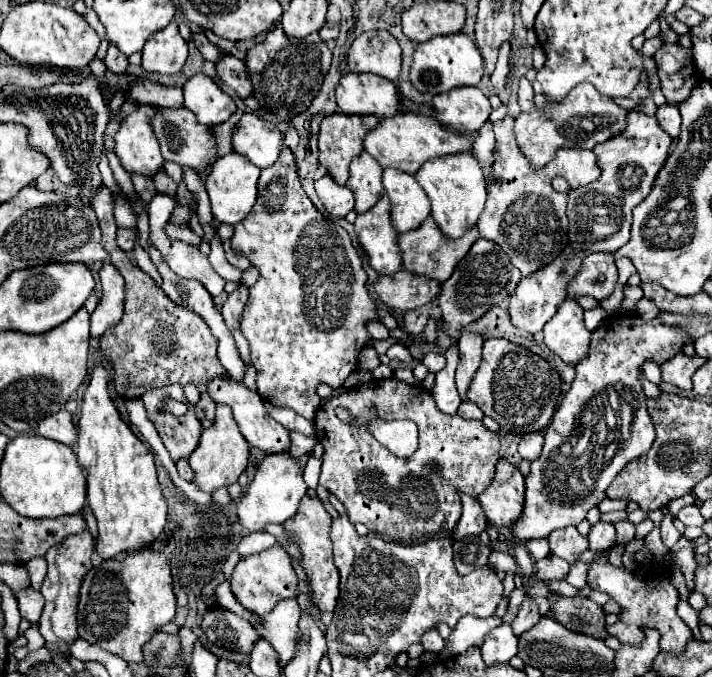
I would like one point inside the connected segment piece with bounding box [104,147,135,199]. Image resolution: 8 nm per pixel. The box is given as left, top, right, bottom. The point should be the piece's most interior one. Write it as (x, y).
(124, 180)

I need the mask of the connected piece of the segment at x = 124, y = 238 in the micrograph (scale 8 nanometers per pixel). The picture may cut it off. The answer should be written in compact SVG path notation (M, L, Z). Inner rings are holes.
M118 229L118 245L124 251L132 251L134 249L134 239L136 239L134 229Z

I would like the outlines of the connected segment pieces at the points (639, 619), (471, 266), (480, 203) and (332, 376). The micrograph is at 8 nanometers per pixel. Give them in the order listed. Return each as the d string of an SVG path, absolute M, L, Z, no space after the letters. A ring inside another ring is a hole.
M610 549L598 551L598 557L594 557L588 563L588 577L586 577L590 589L610 595L610 599L622 607L622 611L618 613L618 625L610 625L608 633L614 635L620 643L640 645L646 639L644 629L650 627L660 633L660 651L682 655L688 641L692 639L692 631L676 613L678 589L674 587L670 573L666 569L662 569L662 575L660 575L656 569L634 569L632 571L626 567L614 567L608 561L608 553ZM654 577L656 577L656 585L652 585Z
M478 239L468 255L456 265L456 271L448 281L444 281L438 305L442 309L442 319L444 319L444 329L456 337L458 327L464 327L478 317L482 317L492 305L502 305L504 299L516 289L520 283L520 271L510 263L508 255L502 251L500 245L488 239Z
M470 153L432 159L424 163L424 167L420 167L420 171L414 177L426 191L432 205L430 215L444 237L460 239L468 229L472 229L478 223L478 217L486 203L486 183L480 163Z
M282 145L278 161L262 169L258 201L246 219L234 225L230 247L248 257L260 271L260 279L250 287L250 297L240 317L240 331L250 343L250 361L258 373L258 393L272 405L290 407L302 417L314 419L322 403L316 387L328 383L338 389L356 369L358 353L370 339L366 323L376 319L376 301L368 293L366 271L350 235L336 221L324 221L324 215L306 197L296 175L294 155L286 145Z

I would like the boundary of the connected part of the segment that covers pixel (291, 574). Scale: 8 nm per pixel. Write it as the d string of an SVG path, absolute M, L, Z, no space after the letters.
M280 545L264 549L256 555L242 557L232 571L230 585L232 585L232 593L236 595L238 603L256 615L270 613L276 607L276 603L280 603L282 599L296 599L298 597L296 571L288 559L288 553Z

